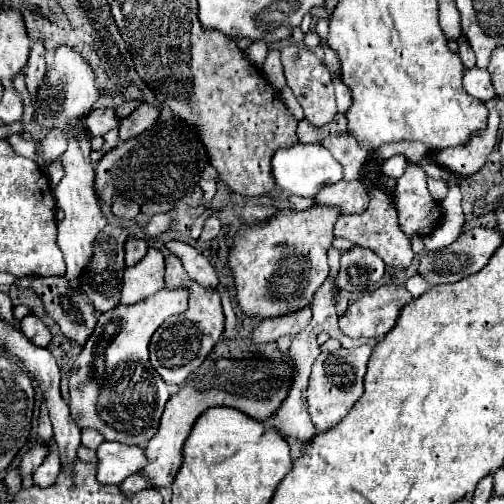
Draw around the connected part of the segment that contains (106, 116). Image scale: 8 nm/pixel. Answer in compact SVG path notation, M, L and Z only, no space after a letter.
M94 108L84 118L84 130L88 132L88 136L104 136L112 128L118 128L118 120L114 118L114 108Z

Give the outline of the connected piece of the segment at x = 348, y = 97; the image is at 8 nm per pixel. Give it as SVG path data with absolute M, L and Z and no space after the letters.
M338 78L338 80L334 80L334 88L336 88L336 102L338 102L338 112L340 114L344 114L348 108L350 108L350 104L352 104L352 94L348 92L348 86Z

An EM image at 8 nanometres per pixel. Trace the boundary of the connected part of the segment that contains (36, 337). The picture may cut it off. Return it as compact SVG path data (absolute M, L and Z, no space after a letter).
M28 314L26 318L20 320L20 330L36 346L44 346L46 348L50 344L50 338L52 338L50 330L44 326L44 322L40 318L36 318L32 314Z

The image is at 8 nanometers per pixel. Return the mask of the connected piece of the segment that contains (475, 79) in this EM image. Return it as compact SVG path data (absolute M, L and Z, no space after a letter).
M472 68L472 70L464 72L464 88L470 96L474 96L482 102L496 98L488 70L482 70L482 68Z

